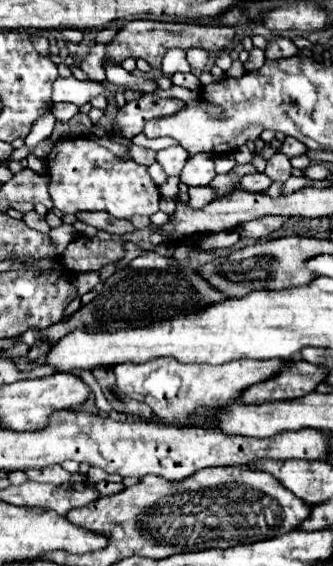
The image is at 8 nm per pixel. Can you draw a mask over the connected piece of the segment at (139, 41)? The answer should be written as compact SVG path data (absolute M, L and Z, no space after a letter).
M133 20L127 22L113 42L107 46L107 58L121 64L127 56L143 58L151 64L151 68L161 68L161 60L169 48L203 48L207 52L217 52L231 46L235 38L235 26L203 26L189 22L157 22L157 20Z

